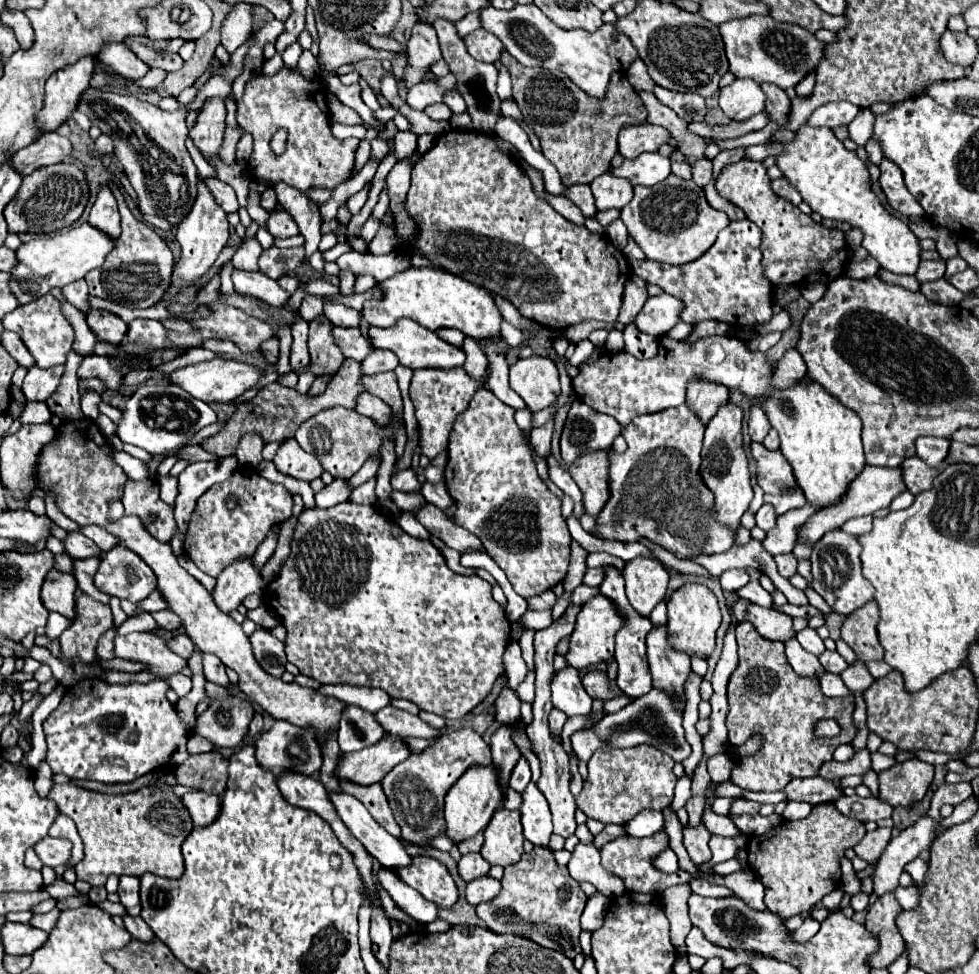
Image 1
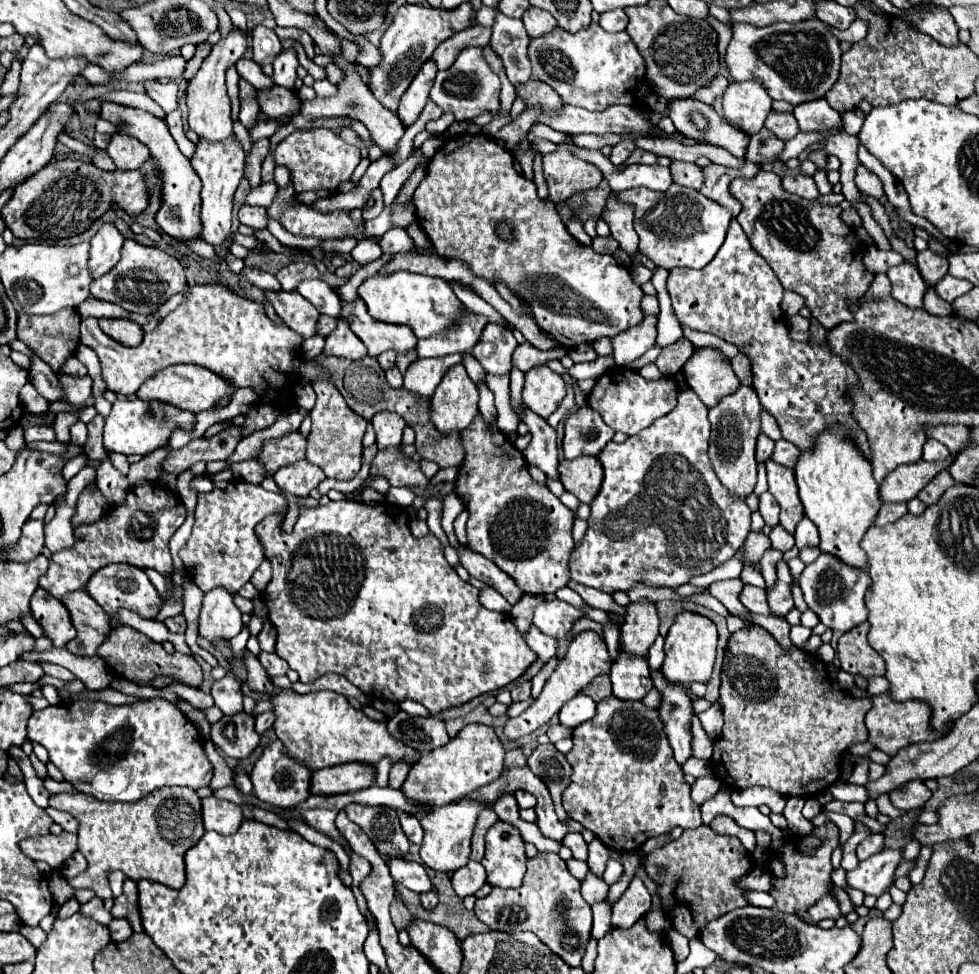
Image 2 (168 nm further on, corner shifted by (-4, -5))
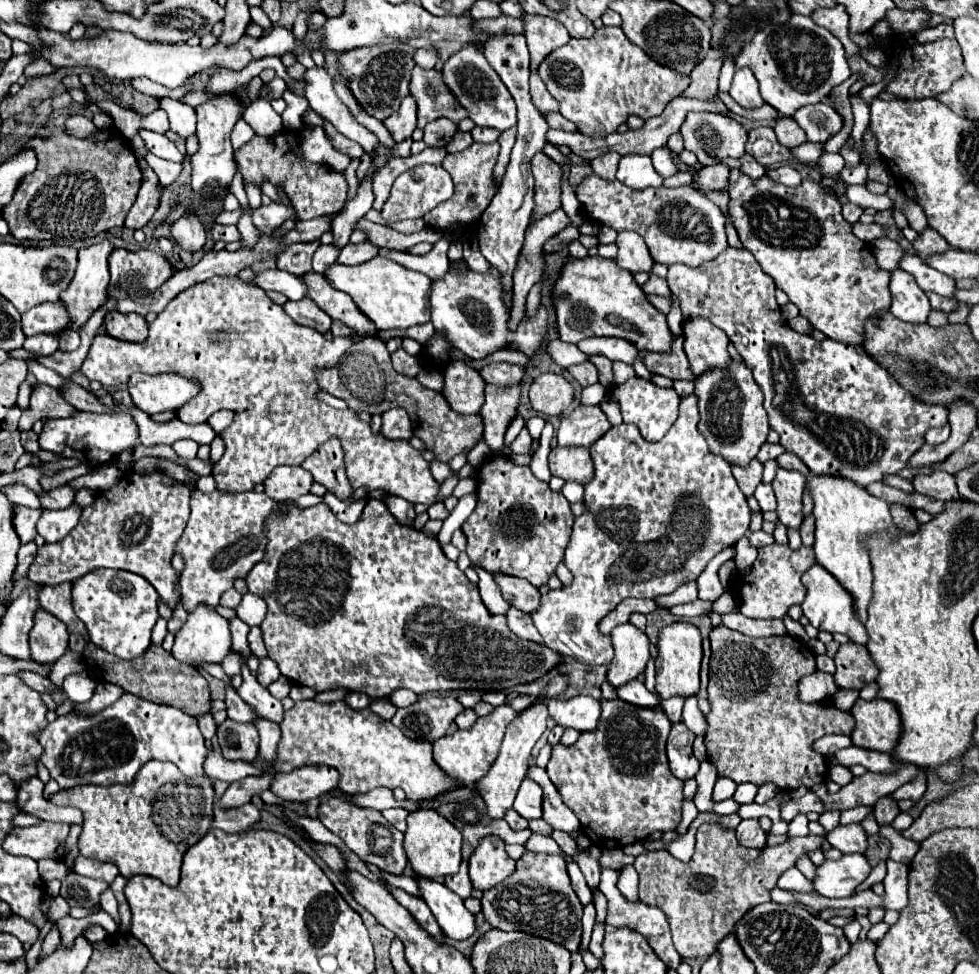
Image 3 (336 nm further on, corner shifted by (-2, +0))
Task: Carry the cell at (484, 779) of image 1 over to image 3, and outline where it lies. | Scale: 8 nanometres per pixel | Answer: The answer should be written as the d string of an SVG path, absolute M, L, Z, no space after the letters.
M420 809L408 815L408 829L404 833L404 849L418 875L430 877L430 879L454 875L462 861L460 847L462 847L460 831L452 827L448 819L442 819L442 815L436 813L434 809Z

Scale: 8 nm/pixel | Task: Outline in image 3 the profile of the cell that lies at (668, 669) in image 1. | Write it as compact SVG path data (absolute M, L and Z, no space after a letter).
M678 721L672 725L666 751L668 751L668 763L672 773L686 781L698 773L698 759L692 753L692 743L694 743L694 733L684 725L684 721Z

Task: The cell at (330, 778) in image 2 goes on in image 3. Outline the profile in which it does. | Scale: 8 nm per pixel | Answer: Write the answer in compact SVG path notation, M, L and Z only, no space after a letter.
M312 765L294 769L290 773L276 773L270 789L282 801L310 801L322 793L338 789L338 781L340 773L336 773L332 767Z

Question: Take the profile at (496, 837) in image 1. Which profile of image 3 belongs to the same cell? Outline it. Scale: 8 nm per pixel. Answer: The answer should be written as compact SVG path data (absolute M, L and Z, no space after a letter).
M486 835L476 847L474 855L468 861L470 879L476 889L490 889L496 883L502 883L516 869L516 861L506 853L504 839L496 835Z

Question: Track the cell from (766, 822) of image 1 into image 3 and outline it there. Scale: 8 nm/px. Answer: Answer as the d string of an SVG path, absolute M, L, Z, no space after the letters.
M600 699L602 715L596 731L584 731L574 745L556 743L548 761L548 777L556 785L562 801L576 813L582 831L600 849L622 849L630 843L644 841L652 833L674 831L682 819L684 781L676 779L668 767L666 737L670 719L662 707L632 707L622 699Z

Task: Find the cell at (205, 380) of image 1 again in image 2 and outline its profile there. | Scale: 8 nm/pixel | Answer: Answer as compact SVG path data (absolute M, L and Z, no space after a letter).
M176 364L170 368L164 368L162 372L150 376L136 392L136 396L140 400L156 400L156 402L164 402L164 404L172 404L180 410L186 412L200 412L200 410L208 410L216 400L220 400L226 394L232 394L234 386L226 380L220 378L218 374L206 370L206 368L198 368L194 364Z

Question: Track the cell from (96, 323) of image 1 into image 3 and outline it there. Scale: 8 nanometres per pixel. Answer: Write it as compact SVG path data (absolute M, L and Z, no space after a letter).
M108 311L102 325L108 335L122 341L144 341L148 337L148 323L142 315L136 313L120 315L120 311Z

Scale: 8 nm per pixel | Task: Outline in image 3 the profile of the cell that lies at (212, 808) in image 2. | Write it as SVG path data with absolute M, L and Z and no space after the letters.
M252 803L244 807L232 807L232 809L222 809L216 805L212 827L222 829L226 833L240 833L250 829L258 819L260 819L260 811Z

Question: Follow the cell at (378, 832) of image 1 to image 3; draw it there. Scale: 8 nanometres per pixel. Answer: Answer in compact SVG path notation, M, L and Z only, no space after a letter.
M416 879L422 899L432 909L440 929L452 939L468 939L474 933L474 915L464 907L462 899L434 879Z

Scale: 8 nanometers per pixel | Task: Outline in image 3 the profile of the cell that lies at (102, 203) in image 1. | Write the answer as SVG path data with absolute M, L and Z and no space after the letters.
M104 239L104 241L100 241L100 243L94 243L94 245L90 245L90 247L80 249L76 275L74 275L72 283L68 285L68 289L66 289L66 291L62 293L62 297L60 297L60 299L66 303L66 307L68 307L68 313L70 313L70 319L72 319L72 325L70 325L72 329L82 327L82 325L90 319L90 315L108 301L108 293L106 293L108 281L110 281L108 255L112 253L112 249L114 249L114 245L112 245L108 239Z

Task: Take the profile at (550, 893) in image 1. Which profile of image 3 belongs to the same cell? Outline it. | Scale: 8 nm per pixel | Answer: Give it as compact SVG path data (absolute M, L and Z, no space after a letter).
M526 851L516 861L516 871L496 887L484 891L482 913L486 921L502 931L524 931L550 939L570 953L580 951L582 943L582 905L572 891L566 861L560 855Z

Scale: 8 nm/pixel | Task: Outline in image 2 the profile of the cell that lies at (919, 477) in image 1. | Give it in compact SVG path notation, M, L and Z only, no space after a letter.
M942 470L930 484L926 484L926 486L918 492L918 498L920 498L924 504L932 506L932 504L936 504L936 502L940 500L940 496L944 494L944 490L950 488L950 486L954 486L954 484L956 484L956 482L954 482L954 478L950 476L950 472L948 472L948 470Z

